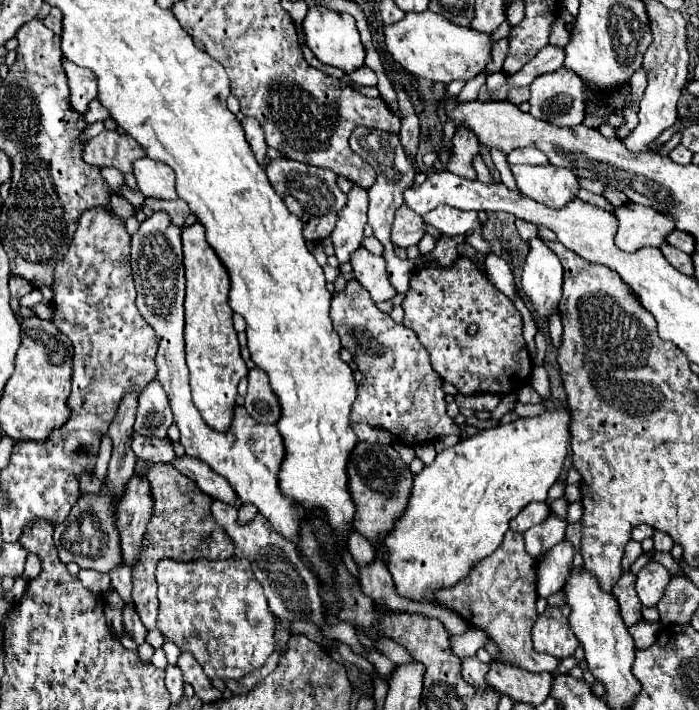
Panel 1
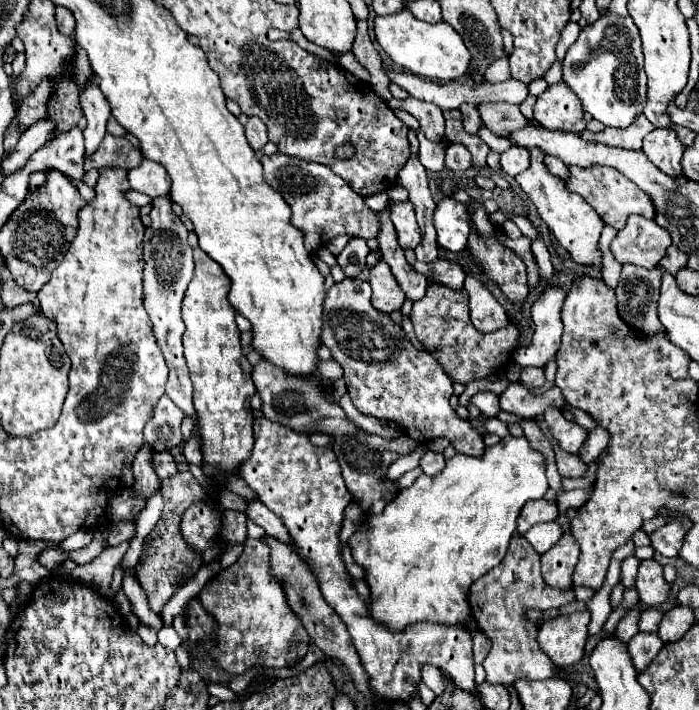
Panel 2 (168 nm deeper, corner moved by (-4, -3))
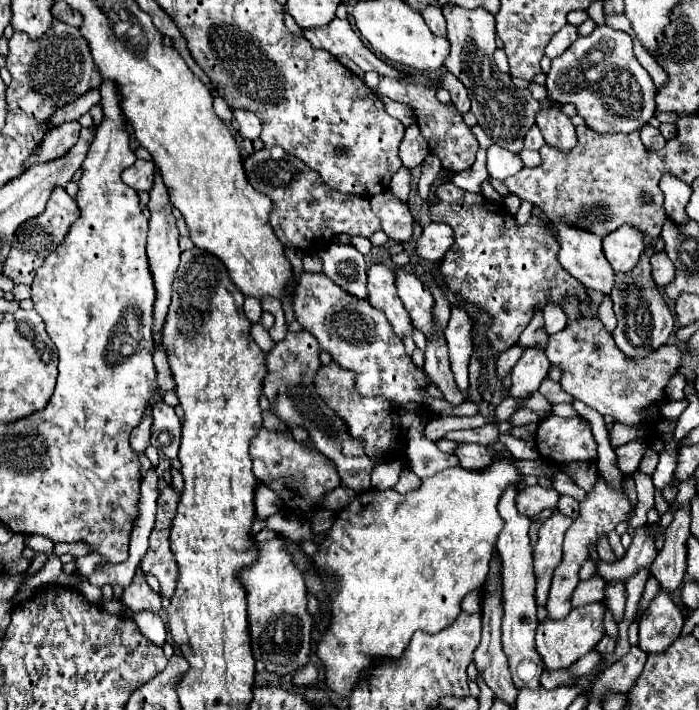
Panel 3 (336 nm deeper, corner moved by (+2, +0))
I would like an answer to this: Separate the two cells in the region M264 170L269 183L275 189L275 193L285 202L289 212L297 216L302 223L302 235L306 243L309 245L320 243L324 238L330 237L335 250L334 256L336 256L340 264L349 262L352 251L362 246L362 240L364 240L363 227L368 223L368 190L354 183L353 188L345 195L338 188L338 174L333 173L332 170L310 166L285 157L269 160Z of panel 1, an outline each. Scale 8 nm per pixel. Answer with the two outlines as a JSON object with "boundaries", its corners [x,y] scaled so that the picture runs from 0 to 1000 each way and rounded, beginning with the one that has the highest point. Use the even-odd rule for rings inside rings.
{"boundaries":[[[[408,221],[385,225],[378,239],[393,272],[408,285],[413,299],[432,314],[432,331],[438,342],[458,342],[472,334],[482,314],[484,299],[496,285],[496,276],[482,261],[484,245]]],[[[506,258],[495,276],[496,285],[484,299],[481,318],[472,330],[478,361],[486,372],[499,369],[504,354],[518,346],[519,320],[526,314],[526,268]]]]}

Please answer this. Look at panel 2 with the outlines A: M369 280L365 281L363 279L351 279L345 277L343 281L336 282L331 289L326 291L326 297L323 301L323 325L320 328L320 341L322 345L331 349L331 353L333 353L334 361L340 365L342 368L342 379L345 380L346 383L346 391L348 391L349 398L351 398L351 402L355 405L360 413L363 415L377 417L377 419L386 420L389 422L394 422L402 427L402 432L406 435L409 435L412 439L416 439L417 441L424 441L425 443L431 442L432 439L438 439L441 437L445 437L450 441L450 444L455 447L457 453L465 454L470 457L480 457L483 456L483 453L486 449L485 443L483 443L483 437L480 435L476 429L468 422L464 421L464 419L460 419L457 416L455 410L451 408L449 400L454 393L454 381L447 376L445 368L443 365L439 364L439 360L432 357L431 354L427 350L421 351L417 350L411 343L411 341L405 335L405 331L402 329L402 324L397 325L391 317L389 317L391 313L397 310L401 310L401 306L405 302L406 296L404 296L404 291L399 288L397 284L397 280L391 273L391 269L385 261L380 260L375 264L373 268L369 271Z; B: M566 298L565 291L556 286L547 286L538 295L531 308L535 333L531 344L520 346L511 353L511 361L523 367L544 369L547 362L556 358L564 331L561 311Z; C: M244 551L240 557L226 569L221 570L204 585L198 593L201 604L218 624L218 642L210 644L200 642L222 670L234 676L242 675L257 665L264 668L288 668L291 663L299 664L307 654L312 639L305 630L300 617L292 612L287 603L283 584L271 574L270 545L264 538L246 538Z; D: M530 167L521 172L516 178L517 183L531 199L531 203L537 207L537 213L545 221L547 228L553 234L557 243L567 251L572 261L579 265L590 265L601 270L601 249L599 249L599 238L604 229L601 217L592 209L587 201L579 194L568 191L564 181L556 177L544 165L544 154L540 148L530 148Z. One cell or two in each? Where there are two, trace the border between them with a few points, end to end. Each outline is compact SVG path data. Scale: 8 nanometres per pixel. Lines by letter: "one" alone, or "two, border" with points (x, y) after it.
A: two, border (368, 281), (371, 287), (370, 302), (378, 310), (388, 314)
B: one
C: one
D: one

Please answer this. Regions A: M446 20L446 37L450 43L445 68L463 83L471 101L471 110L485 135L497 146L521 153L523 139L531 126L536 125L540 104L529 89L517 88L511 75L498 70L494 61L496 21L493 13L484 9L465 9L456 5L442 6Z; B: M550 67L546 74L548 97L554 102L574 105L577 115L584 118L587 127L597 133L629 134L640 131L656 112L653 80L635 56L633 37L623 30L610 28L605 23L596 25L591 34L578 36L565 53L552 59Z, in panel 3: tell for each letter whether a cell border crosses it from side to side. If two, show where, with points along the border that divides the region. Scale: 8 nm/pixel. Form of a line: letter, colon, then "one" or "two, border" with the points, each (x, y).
A: one
B: one

